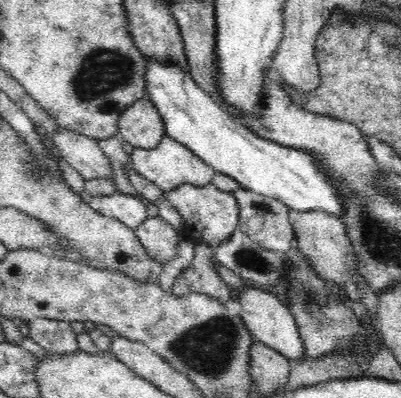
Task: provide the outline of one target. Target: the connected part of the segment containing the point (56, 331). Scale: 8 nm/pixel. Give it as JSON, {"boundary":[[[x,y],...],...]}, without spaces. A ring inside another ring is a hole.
{"boundary":[[[34,318],[28,321],[30,338],[54,354],[74,354],[78,348],[76,332],[68,321]]]}

